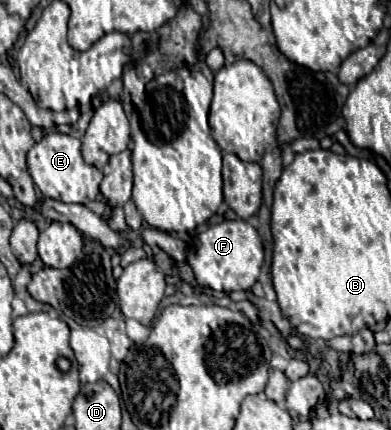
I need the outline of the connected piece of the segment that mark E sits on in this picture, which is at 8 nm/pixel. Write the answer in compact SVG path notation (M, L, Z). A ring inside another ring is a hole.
M49 132L43 136L41 142L37 142L29 154L27 154L27 170L35 182L35 186L41 190L45 198L61 200L61 202L75 202L75 204L87 204L95 200L99 194L99 184L103 174L95 168L83 162L81 158L81 142L69 134L61 132Z

